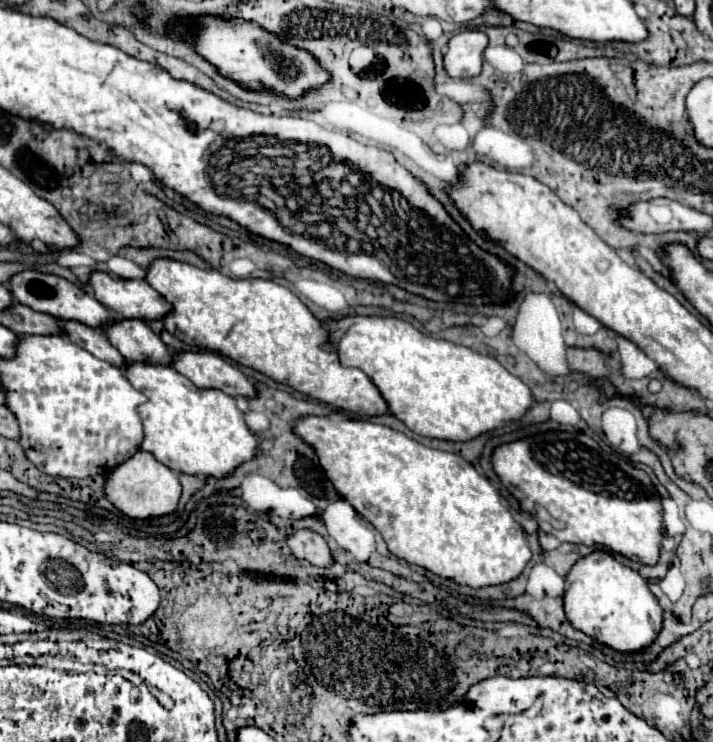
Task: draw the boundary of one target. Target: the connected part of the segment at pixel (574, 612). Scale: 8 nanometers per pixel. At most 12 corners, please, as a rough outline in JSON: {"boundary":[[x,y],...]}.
{"boundary":[[606,551],[566,577],[572,627],[620,653],[648,649],[662,607]]}

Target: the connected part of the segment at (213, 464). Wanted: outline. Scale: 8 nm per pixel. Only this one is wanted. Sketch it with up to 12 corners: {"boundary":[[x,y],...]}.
{"boundary":[[130,363],[142,449],[176,473],[230,477],[260,443],[236,399]]}

